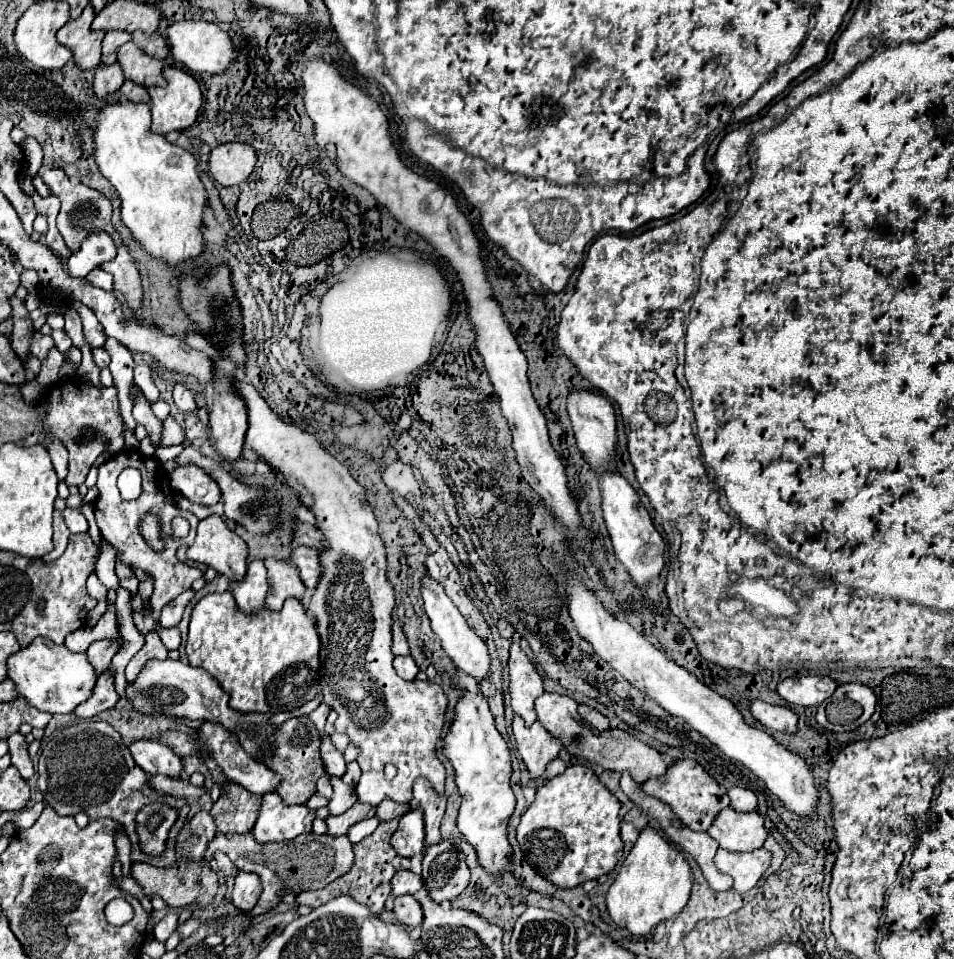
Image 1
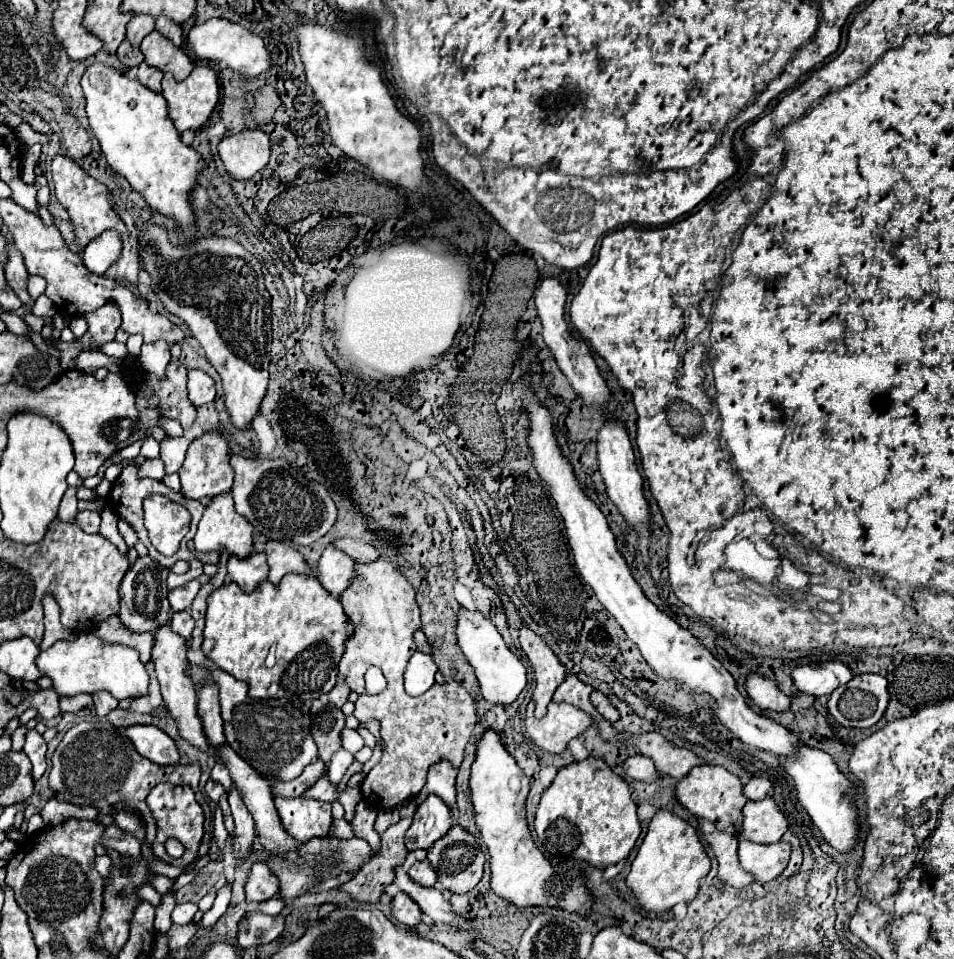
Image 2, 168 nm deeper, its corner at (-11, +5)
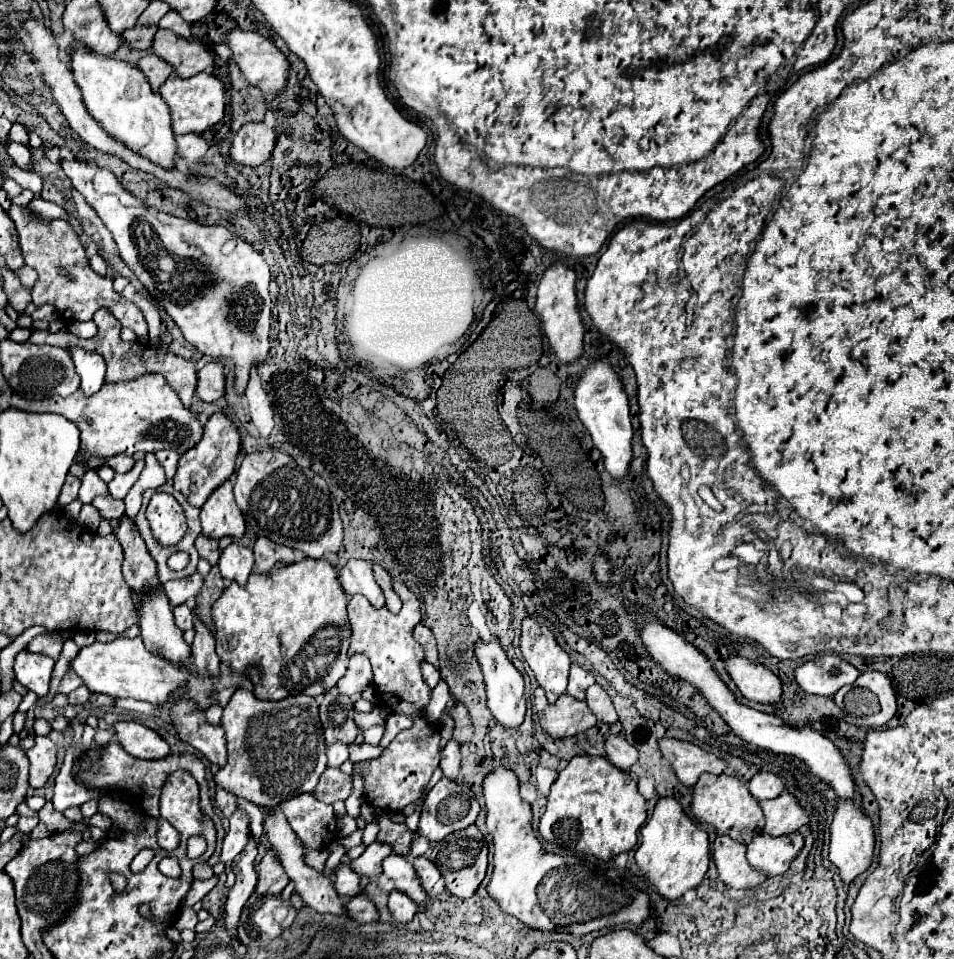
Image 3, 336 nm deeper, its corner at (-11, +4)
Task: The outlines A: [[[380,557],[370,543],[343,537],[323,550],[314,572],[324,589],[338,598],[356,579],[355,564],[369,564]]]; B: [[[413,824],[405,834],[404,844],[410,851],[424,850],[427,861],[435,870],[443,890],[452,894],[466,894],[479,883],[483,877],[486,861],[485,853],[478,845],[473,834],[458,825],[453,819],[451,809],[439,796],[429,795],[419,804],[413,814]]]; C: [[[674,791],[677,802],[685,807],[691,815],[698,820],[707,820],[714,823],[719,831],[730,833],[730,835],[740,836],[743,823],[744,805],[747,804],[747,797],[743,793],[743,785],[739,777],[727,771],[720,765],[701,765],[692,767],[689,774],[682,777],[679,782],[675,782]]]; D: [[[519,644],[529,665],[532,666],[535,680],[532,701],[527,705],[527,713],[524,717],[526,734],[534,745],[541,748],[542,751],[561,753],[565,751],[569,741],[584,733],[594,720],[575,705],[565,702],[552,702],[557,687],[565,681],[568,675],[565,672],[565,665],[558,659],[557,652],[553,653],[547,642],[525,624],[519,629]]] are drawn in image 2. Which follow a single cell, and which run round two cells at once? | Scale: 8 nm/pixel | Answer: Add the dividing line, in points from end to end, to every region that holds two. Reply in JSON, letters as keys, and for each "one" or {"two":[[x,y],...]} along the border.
{"A":{"two":[[332,544],[345,551],[356,563]]},"B":{"two":[[457,824],[451,827],[425,851]]},"C":"one","D":{"two":[[532,701],[535,703],[533,714],[537,718],[545,714],[547,706],[551,701]]}}

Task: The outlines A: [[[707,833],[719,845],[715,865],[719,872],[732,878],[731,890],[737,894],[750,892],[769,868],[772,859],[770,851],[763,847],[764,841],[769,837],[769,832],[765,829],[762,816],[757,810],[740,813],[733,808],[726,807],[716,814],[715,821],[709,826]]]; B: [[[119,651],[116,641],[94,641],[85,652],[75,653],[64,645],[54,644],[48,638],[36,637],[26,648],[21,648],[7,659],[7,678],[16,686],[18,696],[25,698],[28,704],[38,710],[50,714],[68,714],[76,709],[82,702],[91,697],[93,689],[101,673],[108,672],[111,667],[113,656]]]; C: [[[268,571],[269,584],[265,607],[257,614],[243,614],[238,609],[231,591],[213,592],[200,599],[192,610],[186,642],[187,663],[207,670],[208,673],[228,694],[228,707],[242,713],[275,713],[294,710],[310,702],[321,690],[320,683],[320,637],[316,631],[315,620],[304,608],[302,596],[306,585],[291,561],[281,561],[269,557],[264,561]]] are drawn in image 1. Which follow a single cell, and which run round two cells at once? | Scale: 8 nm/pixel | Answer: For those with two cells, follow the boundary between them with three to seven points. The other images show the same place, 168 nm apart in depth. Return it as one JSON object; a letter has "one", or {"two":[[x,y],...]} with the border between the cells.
{"A":{"two":[[763,847],[742,852],[719,848]]},"B":{"two":[[86,651],[87,659],[99,674]]},"C":{"two":[[300,601],[290,597],[278,610],[264,607]]}}

